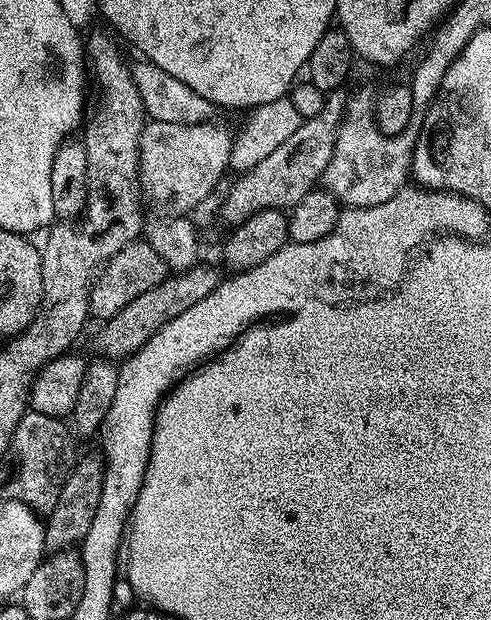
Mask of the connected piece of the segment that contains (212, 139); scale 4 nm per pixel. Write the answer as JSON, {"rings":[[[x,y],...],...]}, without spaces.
{"rings":[[[149,121],[146,122],[143,133],[141,134],[141,169],[139,172],[139,182],[144,198],[151,206],[157,210],[157,213],[164,213],[166,216],[188,216],[191,212],[212,193],[217,187],[217,182],[224,177],[225,171],[230,170],[229,159],[233,156],[233,144],[235,142],[234,132],[229,132],[221,123],[210,121],[200,123],[199,125],[171,125],[171,121]]]}

